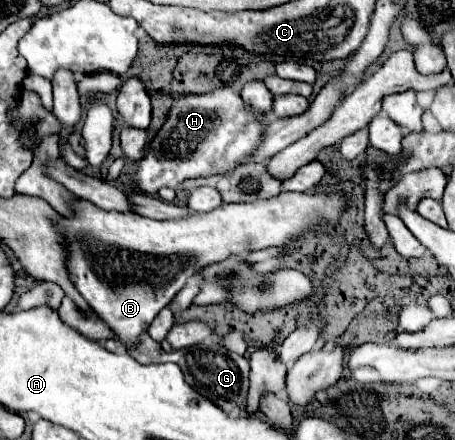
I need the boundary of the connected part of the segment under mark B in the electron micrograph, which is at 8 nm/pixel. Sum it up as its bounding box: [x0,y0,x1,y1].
[59,189,349,349]

